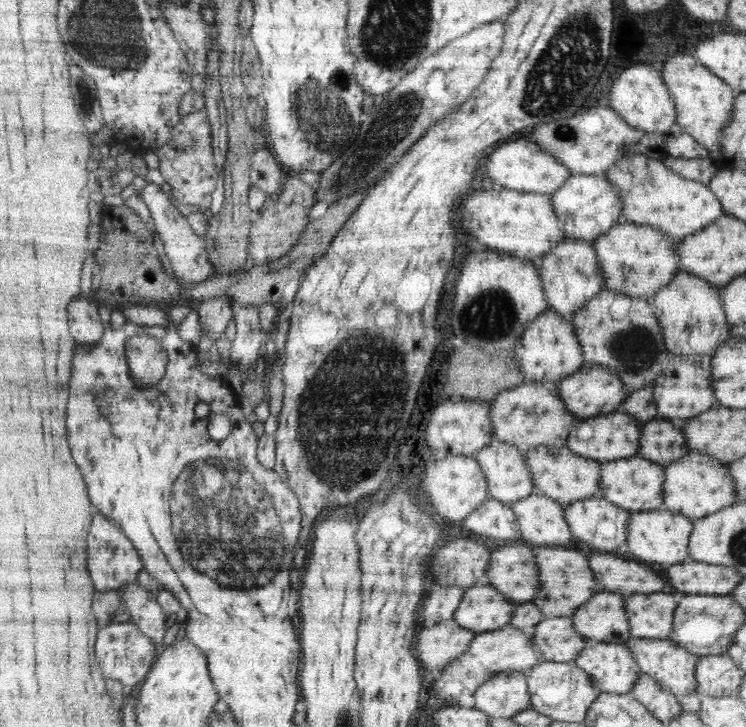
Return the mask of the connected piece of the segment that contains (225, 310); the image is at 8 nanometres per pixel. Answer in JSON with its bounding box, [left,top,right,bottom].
[196,297,236,343]

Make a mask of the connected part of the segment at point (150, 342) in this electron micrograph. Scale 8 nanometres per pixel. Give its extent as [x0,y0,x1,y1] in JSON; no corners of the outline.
[125,335,168,386]

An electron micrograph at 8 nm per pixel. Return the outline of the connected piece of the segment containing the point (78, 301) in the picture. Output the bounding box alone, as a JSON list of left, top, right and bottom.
[67,296,106,344]

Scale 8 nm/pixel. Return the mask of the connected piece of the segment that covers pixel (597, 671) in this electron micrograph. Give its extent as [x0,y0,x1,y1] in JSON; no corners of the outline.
[574,641,642,693]

